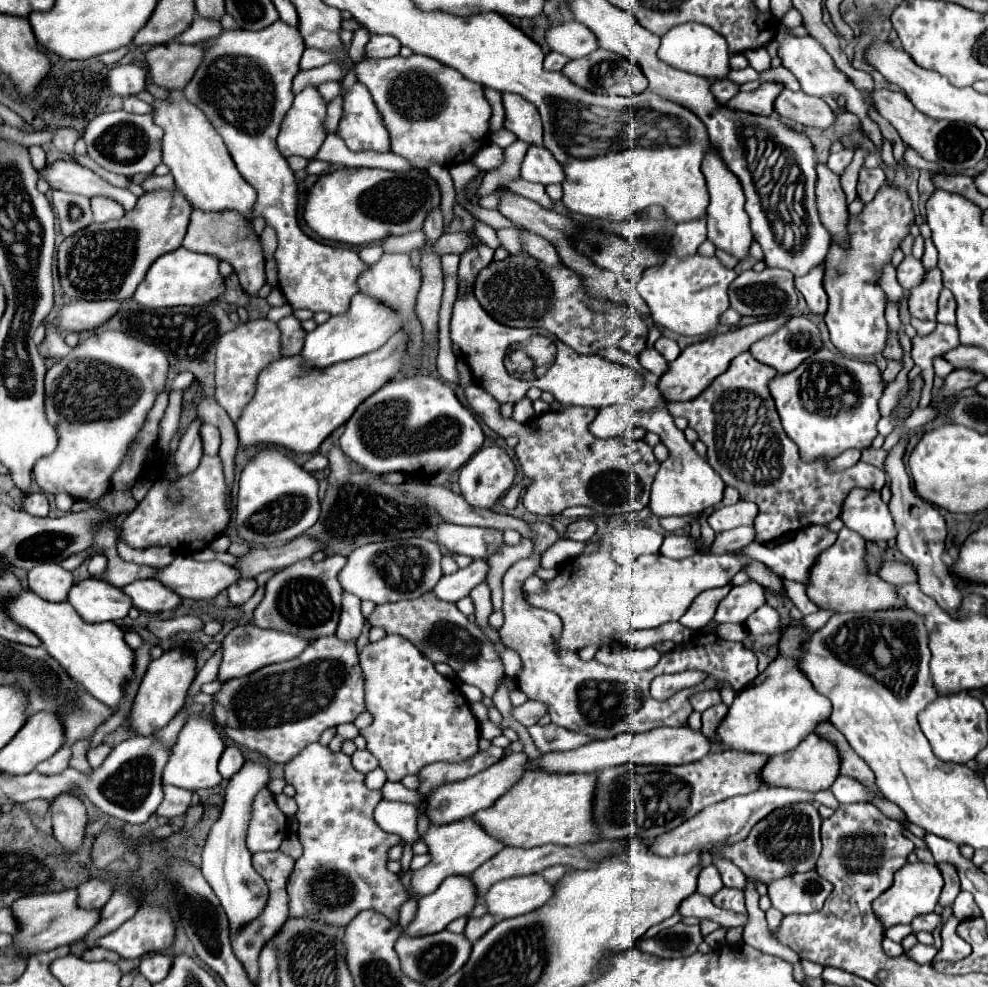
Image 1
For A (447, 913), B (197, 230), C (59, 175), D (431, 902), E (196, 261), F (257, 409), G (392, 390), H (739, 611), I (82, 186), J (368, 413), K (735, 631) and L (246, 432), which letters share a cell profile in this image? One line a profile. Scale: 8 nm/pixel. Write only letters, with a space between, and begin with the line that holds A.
A D
B
C I
E
F L
G J
H
K

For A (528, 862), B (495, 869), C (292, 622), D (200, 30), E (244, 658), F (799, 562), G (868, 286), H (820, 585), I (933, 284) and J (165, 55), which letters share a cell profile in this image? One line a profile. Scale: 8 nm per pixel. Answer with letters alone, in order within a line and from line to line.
A B
C
D
E
F
G
H
I
J

